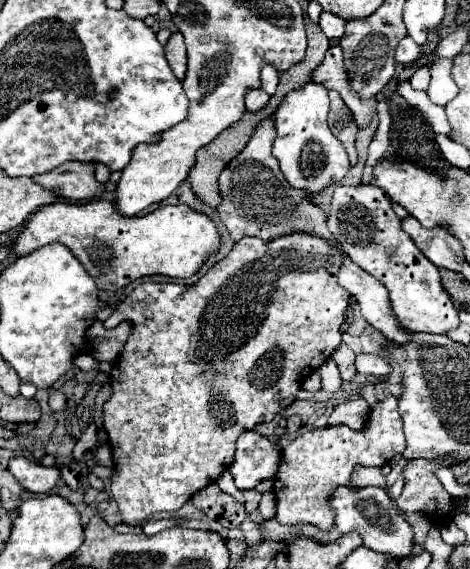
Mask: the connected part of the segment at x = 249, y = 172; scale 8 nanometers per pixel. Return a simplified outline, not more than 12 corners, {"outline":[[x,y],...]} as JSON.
{"outline":[[273,118],[221,172],[231,238],[317,232],[327,214],[271,154]]}

